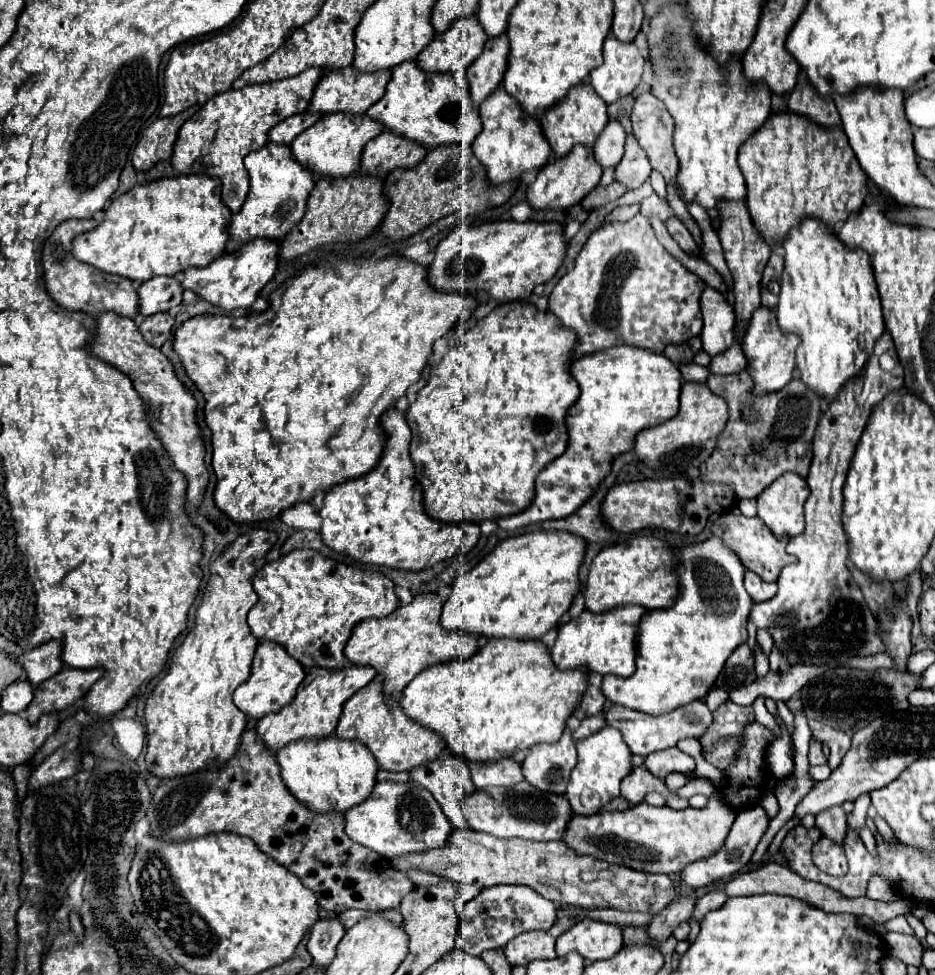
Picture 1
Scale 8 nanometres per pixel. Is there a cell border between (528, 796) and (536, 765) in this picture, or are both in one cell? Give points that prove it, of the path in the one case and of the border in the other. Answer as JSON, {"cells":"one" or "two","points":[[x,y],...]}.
{"cells":"two","points":[[525,780],[528,780],[536,789],[541,789],[545,792],[563,795]]}

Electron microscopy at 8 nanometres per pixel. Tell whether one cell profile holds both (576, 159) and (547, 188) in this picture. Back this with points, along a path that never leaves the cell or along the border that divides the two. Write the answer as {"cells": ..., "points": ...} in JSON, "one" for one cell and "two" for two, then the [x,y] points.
{"cells":"one","points":[[553,188]]}

